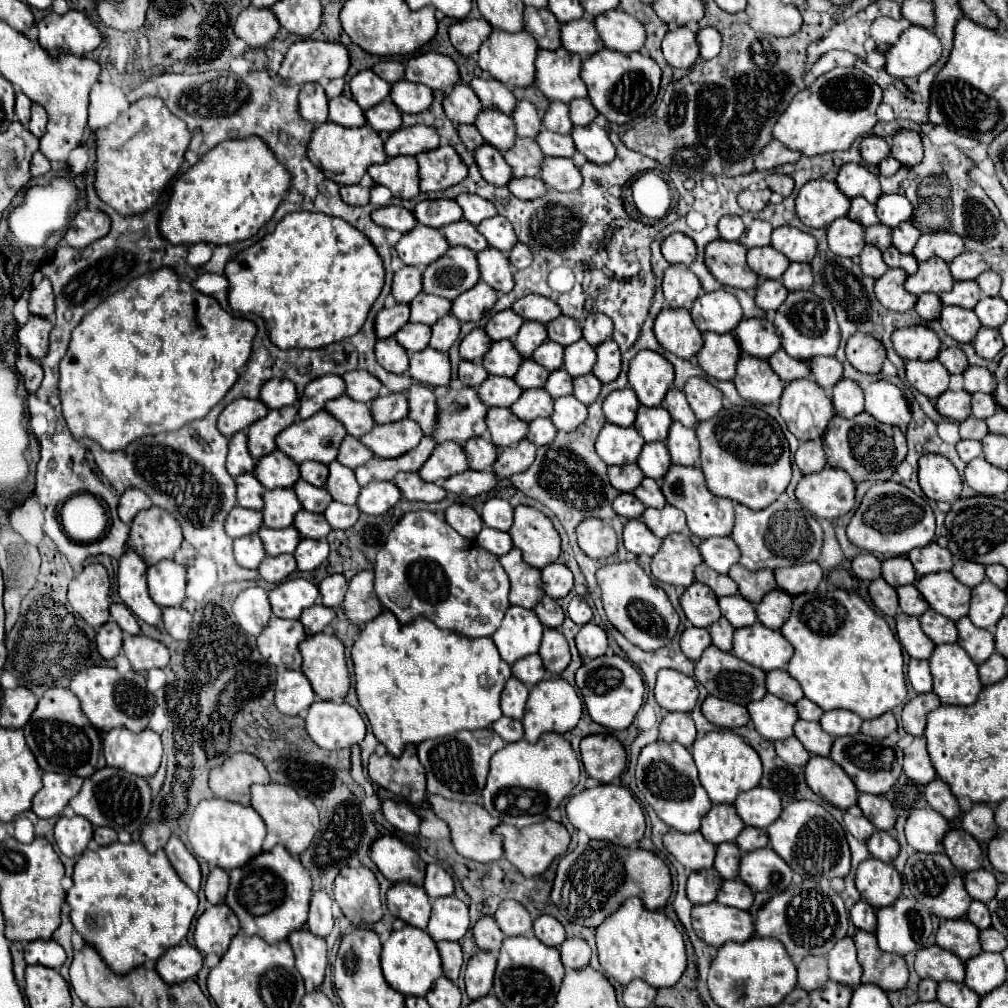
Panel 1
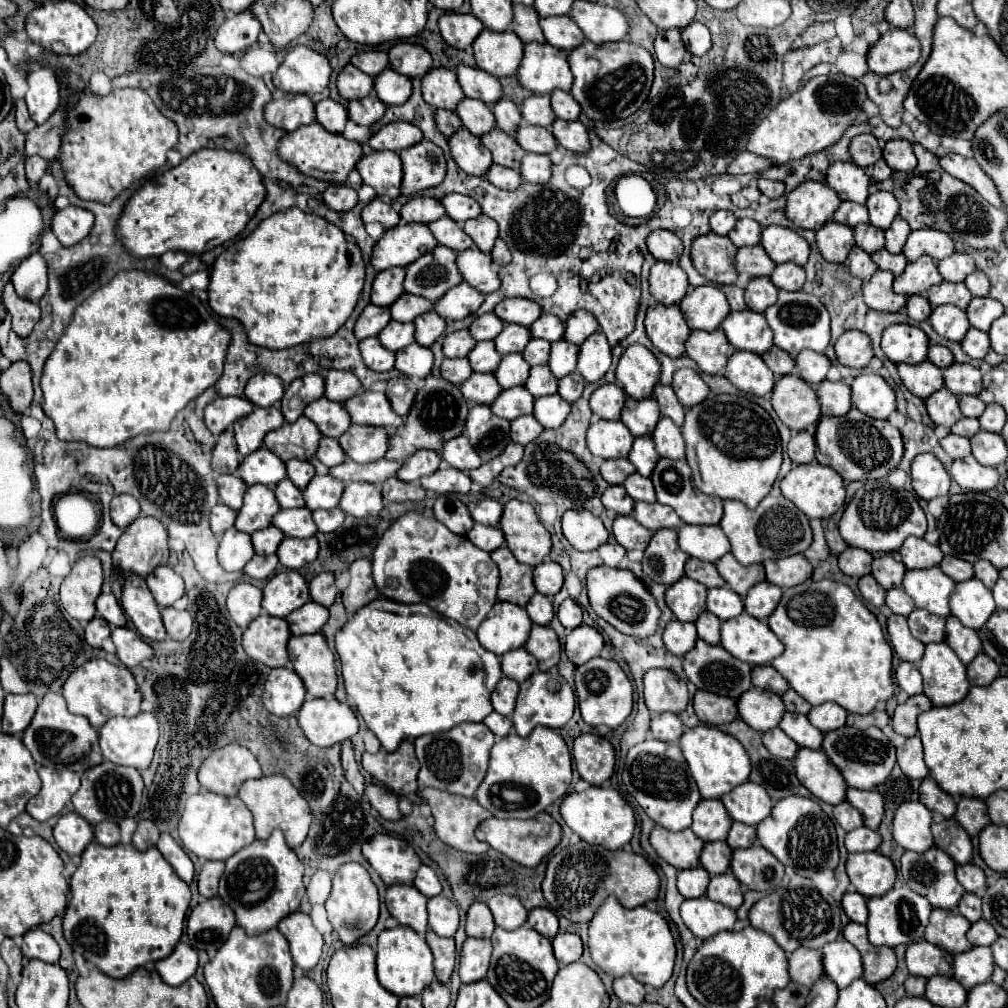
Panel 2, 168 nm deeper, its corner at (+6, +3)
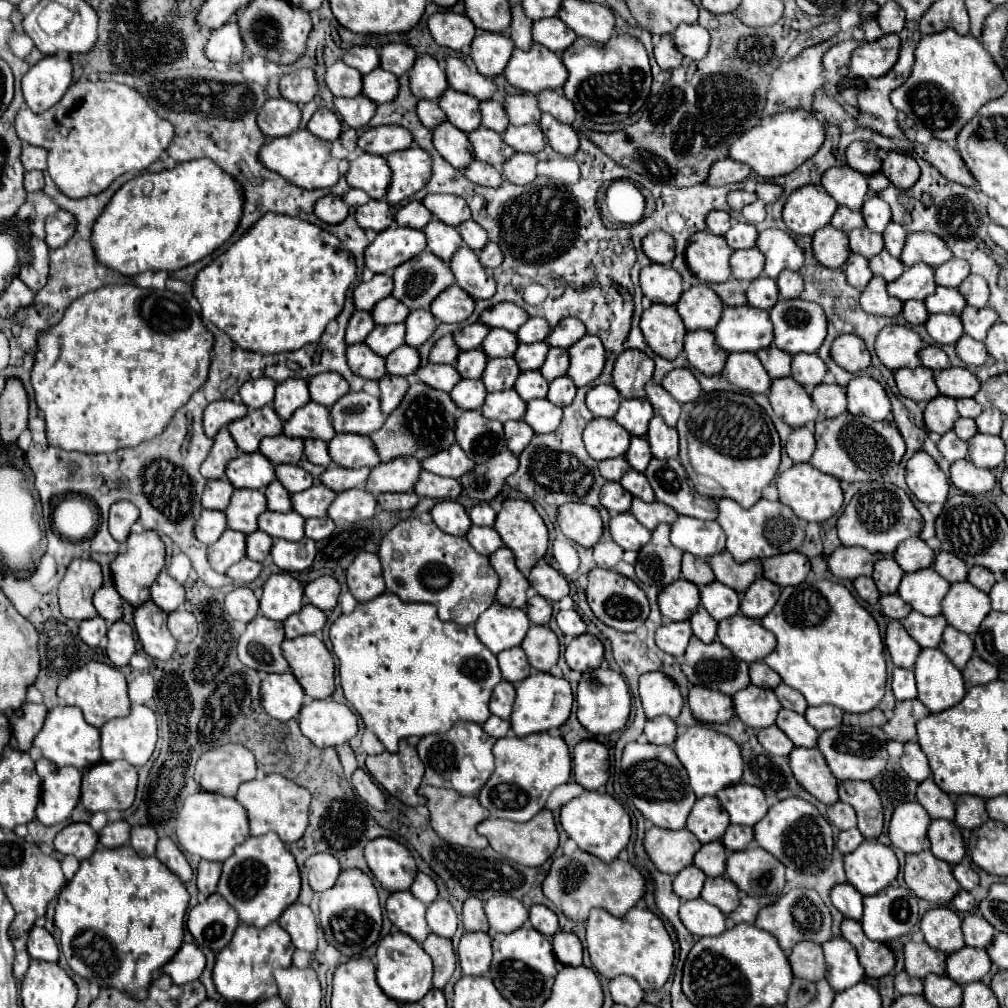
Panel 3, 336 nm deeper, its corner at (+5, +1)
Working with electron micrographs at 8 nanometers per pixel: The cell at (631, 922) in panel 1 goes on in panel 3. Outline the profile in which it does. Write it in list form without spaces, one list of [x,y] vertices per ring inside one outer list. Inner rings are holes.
[[[632,907],[626,917],[614,917],[604,909],[592,909],[586,925],[586,943],[594,969],[606,979],[614,979],[612,971],[622,971],[618,975],[634,977],[644,991],[660,989],[674,963],[674,943],[658,915],[644,907]]]

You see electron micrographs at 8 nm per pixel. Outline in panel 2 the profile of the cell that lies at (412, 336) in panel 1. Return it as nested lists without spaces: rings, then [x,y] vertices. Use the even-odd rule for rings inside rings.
[[[389,321],[387,327],[377,335],[377,339],[381,341],[381,345],[385,345],[385,349],[391,349],[395,353],[415,341],[413,331],[415,331],[415,327],[411,323]]]

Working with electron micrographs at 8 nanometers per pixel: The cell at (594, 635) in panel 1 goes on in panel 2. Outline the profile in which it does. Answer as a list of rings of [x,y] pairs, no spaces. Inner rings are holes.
[[[579,625],[565,641],[565,653],[573,665],[583,665],[593,657],[599,657],[603,649],[603,637],[595,627]]]

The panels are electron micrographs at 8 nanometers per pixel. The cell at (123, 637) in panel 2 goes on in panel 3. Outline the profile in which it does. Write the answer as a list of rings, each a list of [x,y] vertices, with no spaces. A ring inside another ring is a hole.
[[[124,621],[110,625],[108,647],[106,647],[106,655],[110,657],[110,661],[116,667],[126,667],[134,653],[136,653],[136,641],[134,641],[134,635],[132,635],[132,627]]]

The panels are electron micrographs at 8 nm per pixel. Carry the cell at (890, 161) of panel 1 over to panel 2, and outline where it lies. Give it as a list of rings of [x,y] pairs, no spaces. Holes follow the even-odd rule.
[[[883,159],[877,161],[877,163],[873,165],[873,169],[871,169],[871,175],[873,175],[875,181],[885,181],[885,179],[889,179],[891,173],[893,173],[893,171],[887,167],[887,163],[885,163]]]

